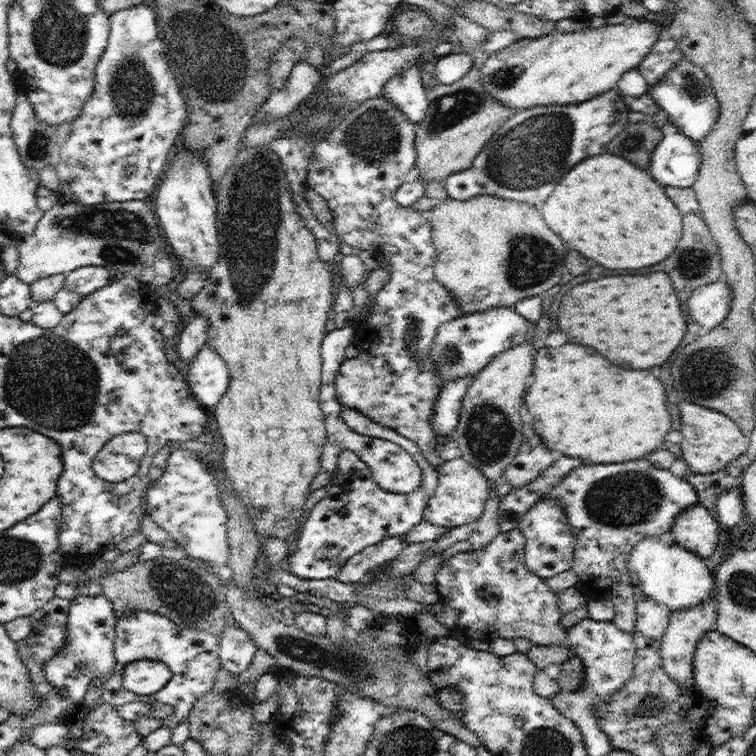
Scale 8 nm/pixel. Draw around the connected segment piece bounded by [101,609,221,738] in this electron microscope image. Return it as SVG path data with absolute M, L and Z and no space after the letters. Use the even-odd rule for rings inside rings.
M138 610L126 613L116 619L116 641L114 641L114 656L116 663L112 669L112 677L103 682L101 700L111 705L122 706L130 702L144 702L144 704L170 704L174 706L174 713L164 719L154 717L138 717L135 728L142 738L162 726L174 729L178 724L189 717L194 703L210 692L216 680L216 673L220 670L219 637L202 630L179 627L171 618L165 617L156 611ZM136 660L157 660L164 662L172 672L172 678L166 686L154 694L137 695L124 688L122 684L122 667L126 663Z

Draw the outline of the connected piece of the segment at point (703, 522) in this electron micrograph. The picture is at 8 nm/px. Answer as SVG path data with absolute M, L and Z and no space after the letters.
M698 502L680 512L668 535L702 559L710 558L718 545L718 520Z

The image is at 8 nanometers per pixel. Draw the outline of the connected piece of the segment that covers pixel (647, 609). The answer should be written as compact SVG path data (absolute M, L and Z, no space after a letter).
M641 595L636 605L637 619L635 628L646 638L656 639L660 642L664 631L670 624L670 609L658 601Z

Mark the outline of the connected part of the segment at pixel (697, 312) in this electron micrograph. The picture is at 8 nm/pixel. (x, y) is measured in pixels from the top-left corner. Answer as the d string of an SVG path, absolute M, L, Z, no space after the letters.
M724 274L716 282L700 286L692 292L690 312L700 324L702 334L710 333L728 317L732 299L732 290Z

